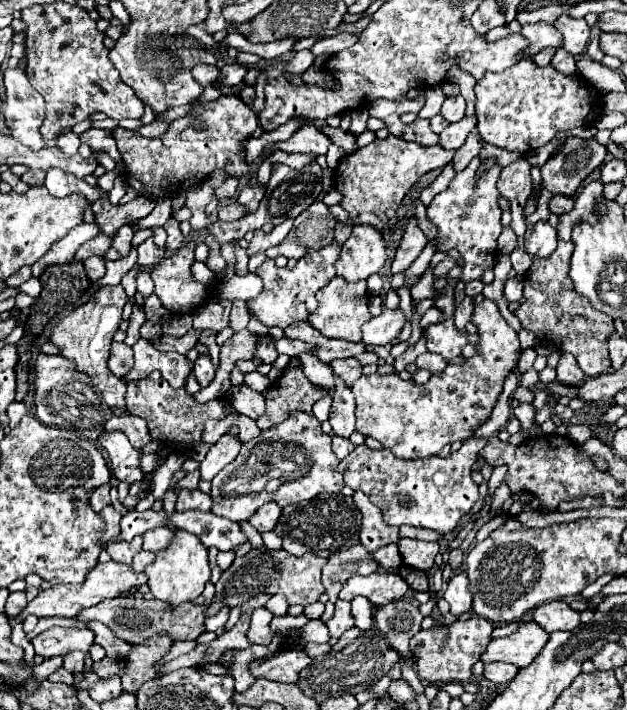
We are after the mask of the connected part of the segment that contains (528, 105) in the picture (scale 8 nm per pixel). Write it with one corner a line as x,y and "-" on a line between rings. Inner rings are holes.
530,58
520,60
504,72
486,72
476,84
476,110
480,100
478,132
482,138
508,152
528,154
550,140
558,132
592,124
602,114
602,94
578,74
562,74
552,66
540,68

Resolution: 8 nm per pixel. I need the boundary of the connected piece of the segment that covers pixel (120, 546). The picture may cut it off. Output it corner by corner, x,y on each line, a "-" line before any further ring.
136,536
132,542
114,540
106,546
106,552
112,556
112,560
120,564
132,564
132,556
140,550
142,550
142,536

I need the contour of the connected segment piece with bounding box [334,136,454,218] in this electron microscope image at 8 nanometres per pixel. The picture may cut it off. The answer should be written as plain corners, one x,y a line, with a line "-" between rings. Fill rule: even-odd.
396,136
374,140
372,144
344,156
334,170
334,188
340,190
344,196
340,206
350,214
350,218
356,218
360,212
386,212
390,208
396,210
406,192
420,176
430,170
444,168
448,162
452,162
452,156
454,150
444,150
440,144
426,148
414,142
400,140

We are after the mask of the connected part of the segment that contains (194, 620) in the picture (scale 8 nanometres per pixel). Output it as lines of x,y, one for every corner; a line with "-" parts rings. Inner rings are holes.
120,596
120,598
104,600
98,606
84,610
78,616
78,620
98,620
98,622
106,624
108,628
112,628
118,638
131,644
140,644
142,640
146,640
152,634
162,632
162,630
166,630
168,636
174,640
196,640
204,630
204,614
206,614
206,606
196,606
192,602
178,604
178,608
166,608
166,604
162,604
162,600

